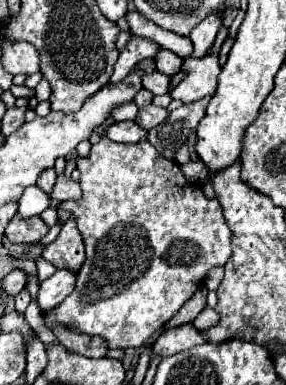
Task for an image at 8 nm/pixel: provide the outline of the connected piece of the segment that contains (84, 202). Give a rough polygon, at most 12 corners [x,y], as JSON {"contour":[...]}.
{"contour":[[147,140],[77,158],[87,248],[45,326],[145,346],[231,258]]}

